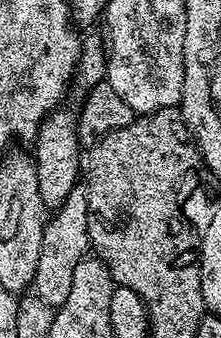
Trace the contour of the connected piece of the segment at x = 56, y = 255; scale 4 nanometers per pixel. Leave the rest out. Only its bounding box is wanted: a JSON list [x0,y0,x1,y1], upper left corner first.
[32,185,89,309]

